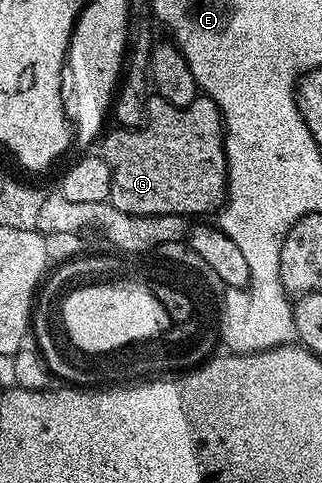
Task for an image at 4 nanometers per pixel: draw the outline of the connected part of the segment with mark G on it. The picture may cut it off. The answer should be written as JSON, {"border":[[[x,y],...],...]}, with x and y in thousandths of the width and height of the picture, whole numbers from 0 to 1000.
{"border":[[[478,197],[457,207],[453,248],[425,267],[354,263],[345,269],[342,277],[332,273],[314,286],[311,323],[348,354],[339,418],[373,437],[438,449],[661,443],[702,414],[702,286],[689,265],[689,232],[655,201],[618,197],[593,217],[562,226]]]}

